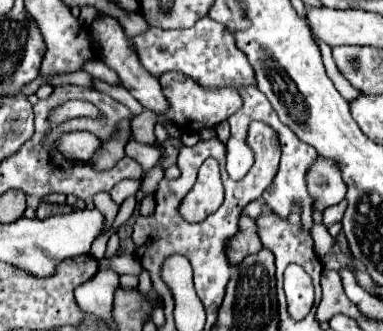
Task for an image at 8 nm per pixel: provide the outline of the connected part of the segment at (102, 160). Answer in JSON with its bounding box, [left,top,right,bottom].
[92,121,130,169]

